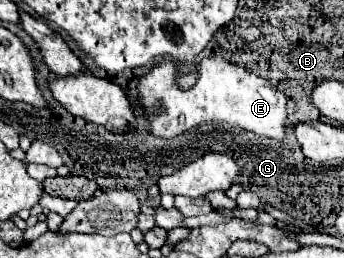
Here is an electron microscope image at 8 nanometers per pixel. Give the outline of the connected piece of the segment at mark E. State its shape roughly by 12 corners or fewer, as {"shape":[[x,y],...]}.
{"shape":[[222,57],[180,91],[176,64],[138,81],[148,131],[228,121],[282,139],[286,97]]}

